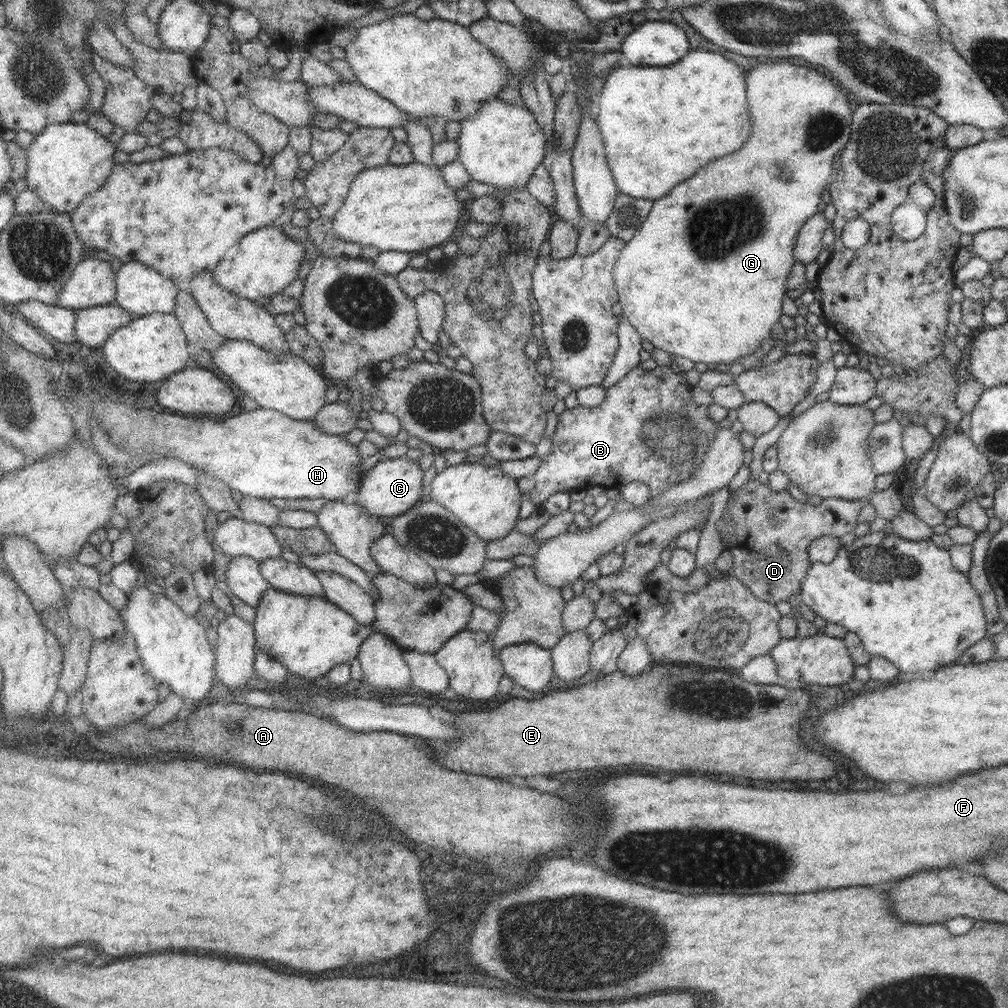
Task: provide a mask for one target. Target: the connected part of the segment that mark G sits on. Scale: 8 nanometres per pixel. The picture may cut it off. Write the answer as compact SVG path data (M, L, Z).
M781 62L781 64L761 64L761 66L755 66L755 68L751 68L751 70L749 70L749 74L747 74L747 78L745 78L745 80L747 80L747 96L749 96L747 104L749 104L749 114L751 114L751 122L753 122L753 124L751 124L751 136L747 138L747 142L745 142L745 144L743 144L743 146L741 146L735 154L727 154L727 158L719 158L717 162L707 164L707 166L705 166L703 170L699 170L693 178L687 178L685 182L681 182L679 186L675 186L675 188L673 188L673 190L671 190L666 196L653 201L647 216L641 223L641 226L623 246L621 253L617 256L617 263L615 263L615 267L613 267L614 283L618 294L618 302L621 305L623 312L620 316L625 317L627 322L630 322L631 326L633 326L636 330L636 333L643 340L649 341L655 348L667 351L673 357L683 356L683 358L687 358L687 360L691 360L693 363L701 362L701 364L730 365L732 362L738 361L739 358L743 358L743 356L747 356L754 350L757 350L757 348L759 348L759 344L761 344L765 338L770 336L772 326L778 322L779 316L781 316L781 300L783 300L783 296L785 296L785 292L787 290L786 280L791 267L795 264L792 251L796 242L797 232L799 232L799 229L803 226L803 223L807 220L807 217L817 213L817 204L820 202L821 193L825 190L827 185L829 186L833 179L833 174L835 173L833 168L833 158L841 155L842 150L845 149L845 145L847 145L847 141L849 141L849 125L851 125L851 110L853 110L853 108L851 108L851 102L849 102L849 98L845 96L845 92L841 92L841 88L839 88L839 86L835 86L835 84L833 84L829 78L825 78L823 74L819 74L819 72L815 72L815 70L809 70L809 68L805 68L805 66L795 66L795 64L785 64L785 62Z

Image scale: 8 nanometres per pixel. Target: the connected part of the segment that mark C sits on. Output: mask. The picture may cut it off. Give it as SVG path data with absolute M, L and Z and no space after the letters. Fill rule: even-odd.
M406 456L382 459L360 476L356 487L358 494L356 503L369 514L378 517L399 516L419 504L423 475L424 470L419 463L413 462Z

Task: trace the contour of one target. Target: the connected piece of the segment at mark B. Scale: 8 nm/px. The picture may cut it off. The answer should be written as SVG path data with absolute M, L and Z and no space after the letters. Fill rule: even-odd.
M639 364L619 379L619 382L608 387L605 399L597 406L563 408L556 418L556 427L551 436L551 451L540 458L539 468L533 476L518 479L521 496L526 494L536 508L540 508L544 500L554 492L570 493L595 485L620 487L631 481L646 484L650 498L657 498L669 490L672 484L686 480L699 468L719 426L718 422L707 415L707 405L691 400L691 386L681 373L672 372L669 365L657 365L652 370L645 370Z

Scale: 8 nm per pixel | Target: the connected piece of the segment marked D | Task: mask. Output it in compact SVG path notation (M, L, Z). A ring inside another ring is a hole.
M748 479L748 481L743 484L741 487L739 487L737 490L731 491L731 494L735 495L735 499L732 502L730 498L727 501L727 505L730 505L729 509L729 515L731 515L731 521L733 521L733 537L729 539L727 543L725 543L724 539L722 539L722 543L724 544L724 550L728 550L731 552L732 561L733 561L733 569L728 570L727 572L721 573L721 571L717 571L715 567L713 567L714 562L710 562L709 564L706 564L703 566L703 568L708 572L708 578L709 579L716 579L725 577L727 575L731 575L732 577L738 578L746 587L751 594L755 595L755 599L761 600L764 602L769 602L769 604L777 604L777 602L784 602L789 599L791 595L797 595L799 593L799 585L800 582L803 580L803 577L805 576L807 569L810 565L810 560L806 558L805 556L805 549L807 548L807 545L814 539L820 536L830 536L830 537L841 537L844 534L847 534L848 532L852 532L852 530L855 528L855 525L858 523L858 514L859 510L861 510L861 507L868 502L870 497L867 497L865 499L857 499L854 501L848 501L845 499L822 499L822 501L817 505L810 505L809 503L799 503L798 501L795 501L792 497L789 496L789 493L787 490L782 490L781 492L773 492L770 488L768 483L758 483L757 479ZM769 514L773 514L775 517L775 521L771 522L769 521Z

